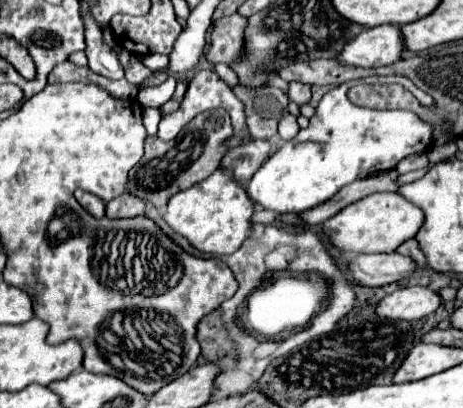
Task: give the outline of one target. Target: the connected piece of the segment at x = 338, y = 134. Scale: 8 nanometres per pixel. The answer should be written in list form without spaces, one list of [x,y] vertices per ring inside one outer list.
[[[349,81],[333,87],[319,101],[315,115],[309,119],[309,127],[301,129],[297,137],[279,145],[279,149],[261,165],[261,169],[253,175],[247,185],[249,197],[261,205],[263,209],[271,209],[277,213],[303,213],[307,209],[317,207],[321,201],[329,201],[341,187],[353,183],[355,179],[363,179],[375,171],[395,169],[395,165],[407,155],[423,153],[433,147],[433,125],[425,123],[411,111],[375,111],[357,107],[347,99],[347,89],[357,85],[359,81]]]

